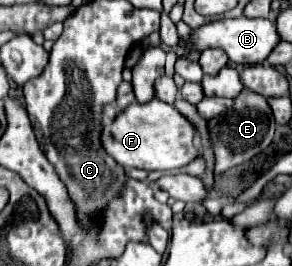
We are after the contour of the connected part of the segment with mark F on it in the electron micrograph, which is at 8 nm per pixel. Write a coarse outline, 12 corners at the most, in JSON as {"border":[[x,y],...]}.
{"border":[[161,99],[121,111],[103,147],[169,171],[199,157],[195,127]]}

